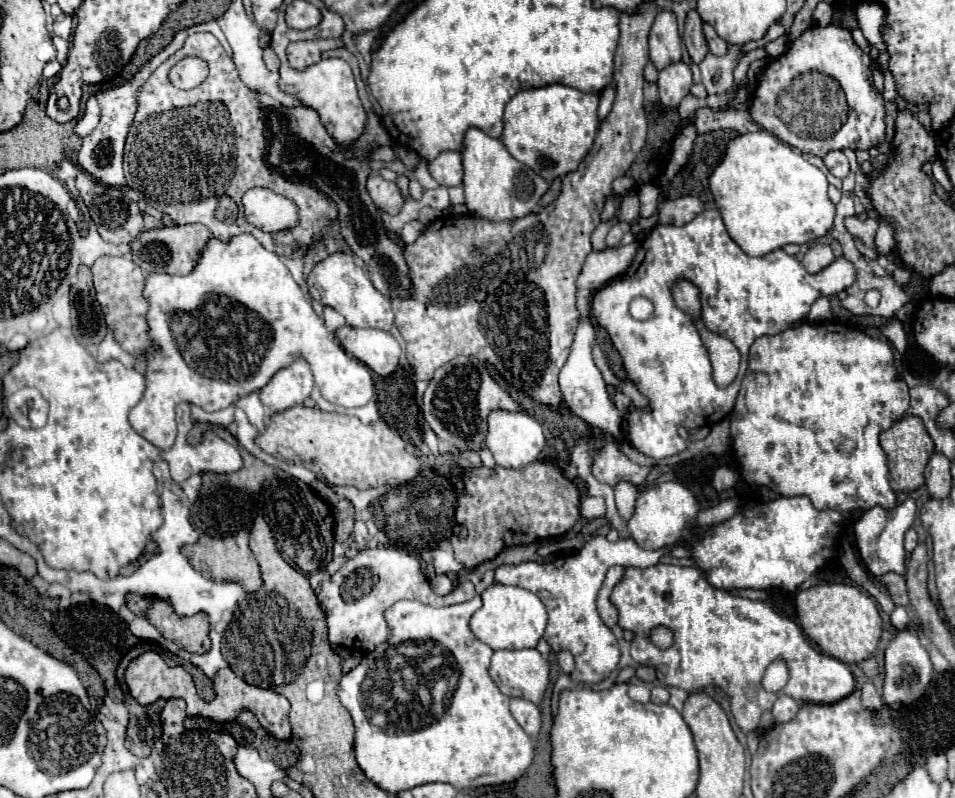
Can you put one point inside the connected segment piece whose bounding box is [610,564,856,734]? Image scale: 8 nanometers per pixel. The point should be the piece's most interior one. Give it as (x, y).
(720, 639)

